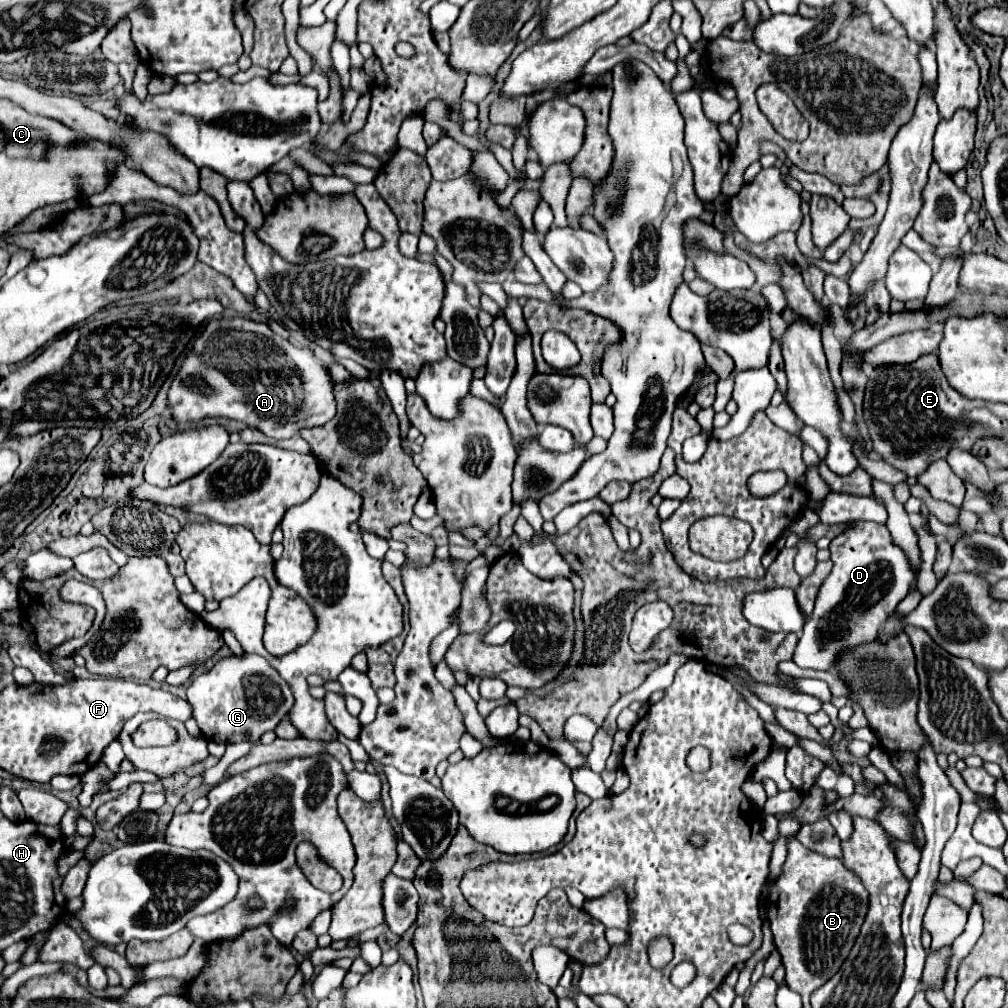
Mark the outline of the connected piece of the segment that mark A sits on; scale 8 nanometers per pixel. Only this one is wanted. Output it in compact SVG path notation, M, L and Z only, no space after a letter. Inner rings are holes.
M220 317L210 319L204 325L202 335L194 339L192 349L184 357L180 371L170 383L168 405L176 423L198 423L204 419L224 417L242 421L248 427L256 427L270 437L282 439L296 435L302 427L328 423L336 413L332 389L334 383L328 377L326 365L314 359L308 349L296 349L290 341L272 333L270 327L262 321L254 321L248 317Z

